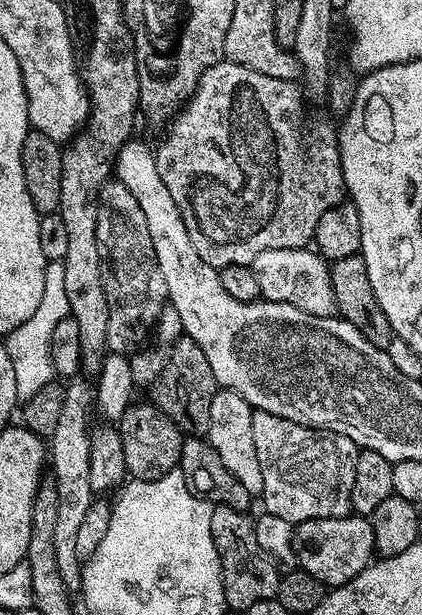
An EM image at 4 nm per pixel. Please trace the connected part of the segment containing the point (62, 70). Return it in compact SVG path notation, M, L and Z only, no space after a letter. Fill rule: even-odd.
M54 36L52 48L46 48L50 52L44 52L42 58L50 58L50 66L44 72L48 80L30 82L26 89L28 100L28 116L33 129L44 132L48 140L59 144L66 144L71 141L85 127L90 117L90 100L86 96L86 87L80 81L80 66L74 62L75 43L72 40L64 40L62 36Z

